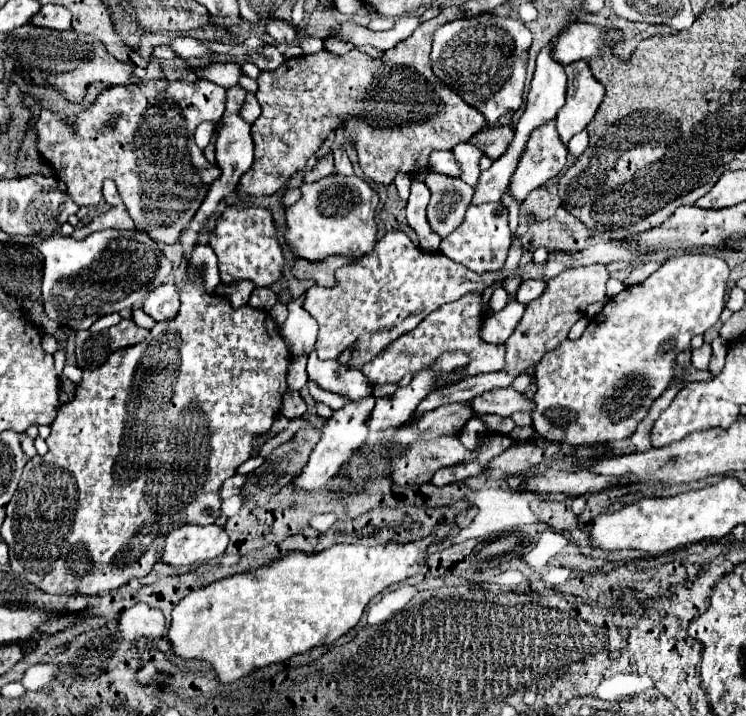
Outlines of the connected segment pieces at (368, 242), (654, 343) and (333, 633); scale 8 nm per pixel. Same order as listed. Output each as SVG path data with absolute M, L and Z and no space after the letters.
M330 174L314 184L302 184L302 198L286 210L286 242L294 250L296 256L306 260L322 260L326 256L342 254L342 256L364 256L368 254L378 242L378 224L374 218L376 212L376 192L368 186L366 180L358 176L338 176Z
M682 254L682 256L674 256L674 258L666 260L642 284L630 286L630 288L622 290L618 296L610 298L610 302L604 306L602 314L588 324L588 328L584 330L580 340L566 340L566 342L562 342L556 350L548 352L542 358L542 362L536 366L536 386L538 386L538 390L536 390L536 396L534 396L536 410L532 414L532 426L534 426L536 434L542 436L548 442L562 442L562 444L572 444L572 446L588 446L588 444L596 444L596 442L598 444L616 444L620 440L630 438L636 432L638 424L650 412L650 406L654 404L654 400L668 388L668 384L670 384L670 380L674 376L676 356L684 348L688 348L688 346L680 346L680 340L692 340L694 334L704 334L708 328L712 328L718 322L720 312L724 310L724 292L726 292L728 276L730 276L730 266L722 258L718 258L714 254Z
M442 524L430 536L416 542L384 542L376 546L358 544L334 544L322 552L304 554L292 550L276 560L270 560L258 568L244 570L226 578L220 578L204 588L192 590L172 610L172 626L168 638L172 650L182 658L200 658L208 662L220 682L232 682L248 674L256 666L284 662L292 654L302 654L314 646L330 644L350 628L354 628L366 608L366 604L392 584L400 584L406 578L418 574L418 566L434 552L436 544L452 532L450 524Z

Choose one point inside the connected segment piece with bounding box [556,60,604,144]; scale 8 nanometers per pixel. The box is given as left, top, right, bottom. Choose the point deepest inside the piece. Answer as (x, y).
(584, 94)

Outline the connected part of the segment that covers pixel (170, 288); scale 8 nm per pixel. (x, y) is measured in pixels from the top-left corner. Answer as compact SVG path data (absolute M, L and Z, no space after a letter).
M164 284L154 288L146 302L144 302L144 312L152 316L156 322L160 320L170 320L178 312L180 298L178 298L178 288L174 284Z

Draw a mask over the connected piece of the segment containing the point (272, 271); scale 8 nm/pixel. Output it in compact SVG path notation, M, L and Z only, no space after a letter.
M228 204L216 218L216 228L208 234L208 246L218 256L220 280L224 284L250 280L256 288L270 288L284 274L284 250L276 238L276 224L268 208Z

